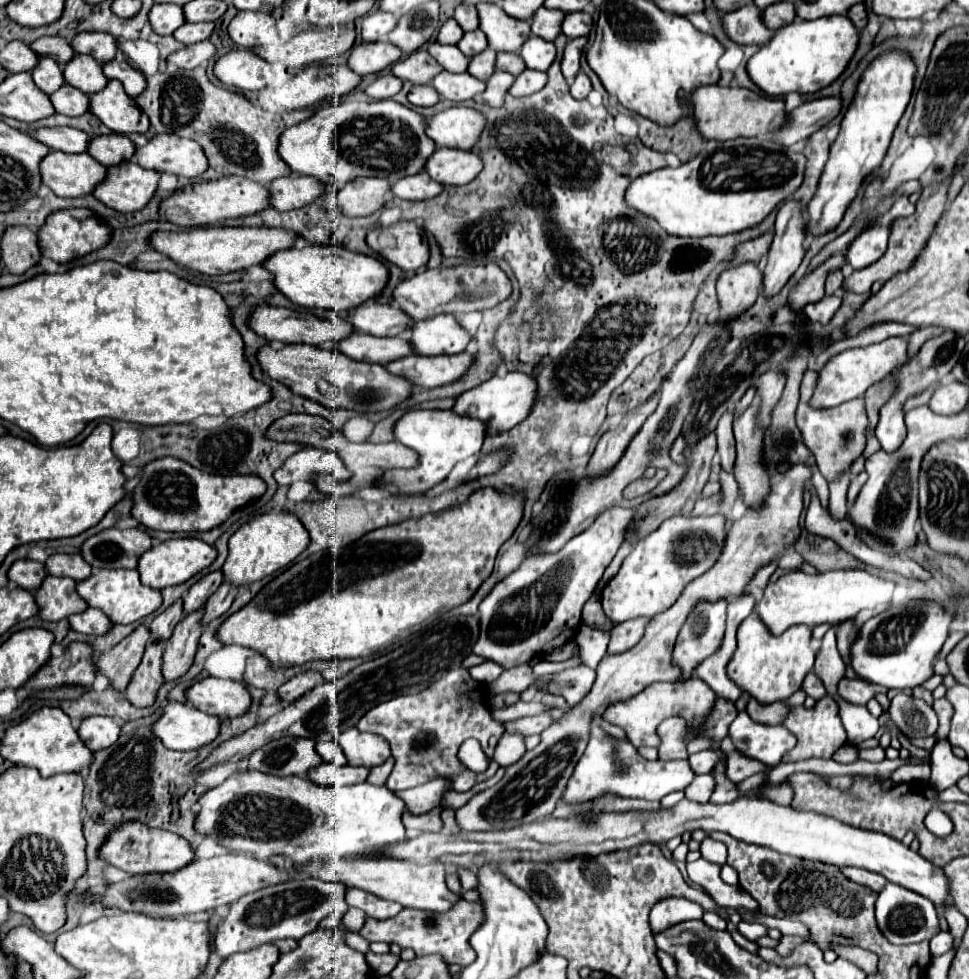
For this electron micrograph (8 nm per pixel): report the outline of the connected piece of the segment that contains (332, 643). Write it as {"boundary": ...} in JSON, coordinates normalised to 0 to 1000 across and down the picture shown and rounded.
{"boundary":[[[495,498],[483,509],[483,513],[464,521],[380,543],[355,560],[355,570],[351,570],[351,574],[347,574],[347,570],[343,574],[338,568],[324,566],[285,588],[256,619],[239,627],[227,639],[225,654],[229,654],[229,658],[262,662],[283,680],[384,670],[436,639],[442,639],[462,623],[483,615],[508,586],[512,566],[535,539],[539,525],[539,505],[530,507],[512,498]]]}

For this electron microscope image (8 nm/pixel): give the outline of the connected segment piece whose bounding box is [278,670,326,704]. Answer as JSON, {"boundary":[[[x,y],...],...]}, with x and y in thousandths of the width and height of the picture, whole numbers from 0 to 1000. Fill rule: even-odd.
{"boundary":[[[316,684],[316,686],[303,691],[301,695],[297,695],[297,697],[287,705],[287,709],[289,709],[291,717],[297,719],[297,717],[308,715],[310,711],[314,711],[316,707],[320,707],[322,703],[326,703],[328,699],[334,699],[334,697],[336,697],[336,693],[334,693],[330,686],[326,686],[326,684]]]}

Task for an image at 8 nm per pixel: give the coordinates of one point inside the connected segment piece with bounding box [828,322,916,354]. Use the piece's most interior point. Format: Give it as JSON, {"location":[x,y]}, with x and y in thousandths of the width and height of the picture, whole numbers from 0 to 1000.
{"location":[908,339]}

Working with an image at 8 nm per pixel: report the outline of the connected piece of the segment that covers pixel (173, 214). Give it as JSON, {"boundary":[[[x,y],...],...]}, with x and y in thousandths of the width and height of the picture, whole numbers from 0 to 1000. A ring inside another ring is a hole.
{"boundary":[[[233,180],[223,186],[204,186],[188,194],[182,194],[173,204],[165,208],[165,223],[190,233],[204,233],[204,231],[219,231],[235,223],[258,221],[275,215],[277,210],[279,210],[279,196],[275,190],[254,182]]]}

